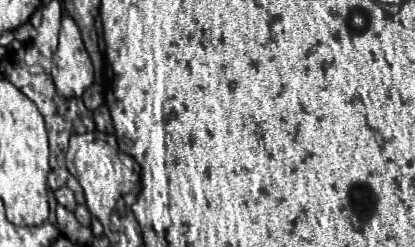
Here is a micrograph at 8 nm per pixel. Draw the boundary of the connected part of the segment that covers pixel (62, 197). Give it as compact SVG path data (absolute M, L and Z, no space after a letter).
M59 188L59 190L55 190L55 198L57 198L57 202L59 202L61 206L65 206L67 210L75 210L75 206L77 206L75 196L73 196L73 192L71 192L69 188Z

